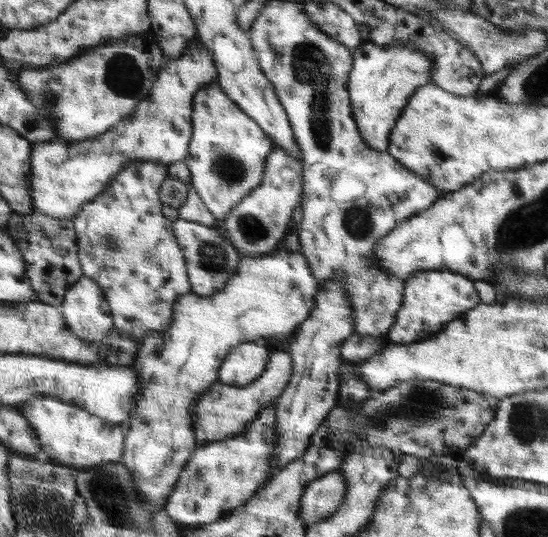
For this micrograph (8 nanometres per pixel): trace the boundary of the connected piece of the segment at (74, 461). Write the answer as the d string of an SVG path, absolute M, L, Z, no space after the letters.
M51 396L34 397L17 408L27 417L38 433L41 452L35 458L39 462L53 462L73 468L95 468L109 462L117 462L125 451L125 435L121 426L105 421L79 406Z

